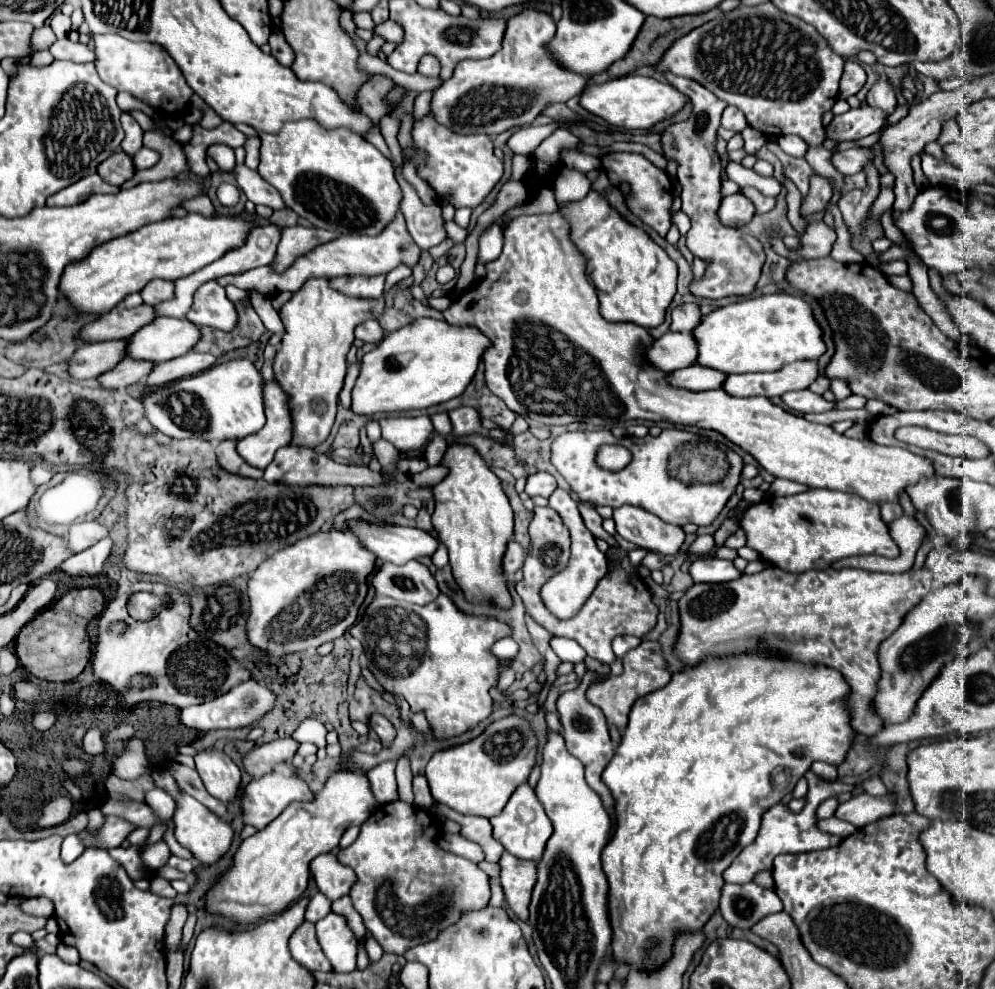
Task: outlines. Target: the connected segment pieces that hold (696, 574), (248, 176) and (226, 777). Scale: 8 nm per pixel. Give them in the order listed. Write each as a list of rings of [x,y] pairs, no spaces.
[[[698,557],[690,565],[690,575],[694,583],[726,583],[738,579],[742,573],[732,561],[718,557]]]
[[[236,165],[232,169],[236,183],[240,187],[240,191],[244,191],[244,195],[252,201],[252,203],[262,203],[268,205],[272,209],[282,209],[282,197],[278,195],[278,191],[274,191],[274,187],[270,187],[270,183],[266,183],[256,171],[248,169],[246,165]]]
[[[206,749],[206,751],[210,753],[198,753],[194,757],[204,787],[210,795],[220,799],[222,803],[232,803],[238,795],[242,771],[228,755],[214,749]]]

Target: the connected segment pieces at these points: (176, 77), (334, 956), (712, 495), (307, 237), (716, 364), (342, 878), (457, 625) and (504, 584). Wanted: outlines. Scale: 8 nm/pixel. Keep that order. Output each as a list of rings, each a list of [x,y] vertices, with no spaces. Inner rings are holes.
[[[94,35],[94,51],[96,51],[96,69],[98,75],[110,83],[118,91],[128,91],[134,97],[150,103],[170,117],[182,117],[188,109],[188,101],[192,97],[192,89],[184,81],[184,75],[178,71],[178,65],[162,47],[144,41],[130,41],[120,35]]]
[[[330,913],[316,923],[316,933],[322,951],[330,959],[336,973],[350,973],[356,969],[356,939],[344,917]]]
[[[664,429],[658,437],[646,435],[642,439],[626,435],[624,439],[616,439],[610,431],[574,431],[574,433],[562,433],[552,443],[552,465],[558,469],[558,473],[570,483],[572,491],[582,499],[590,501],[596,507],[608,505],[612,509],[622,505],[634,505],[642,507],[656,517],[660,517],[666,523],[672,525],[710,525],[718,513],[724,509],[726,501],[734,493],[736,481],[734,481],[734,451],[726,449],[726,459],[730,463],[728,477],[722,479],[722,483],[698,483],[698,485],[686,485],[676,477],[668,475],[668,457],[684,443],[694,441],[694,435],[686,435],[686,431],[678,429]],[[604,443],[620,443],[632,453],[632,461],[628,467],[624,467],[618,473],[604,471],[596,465],[596,451]]]
[[[286,227],[278,245],[278,253],[274,259],[274,269],[276,271],[284,271],[286,267],[290,267],[290,263],[312,251],[316,245],[328,243],[332,239],[336,239],[338,233],[334,231],[326,231],[326,229],[318,229],[318,227]]]
[[[772,293],[762,297],[744,299],[726,307],[712,311],[702,317],[702,323],[692,331],[698,339],[698,365],[706,365],[728,375],[732,373],[752,373],[752,371],[776,371],[788,363],[802,359],[818,359],[826,351],[826,343],[822,339],[822,329],[814,319],[812,307],[798,295],[788,293]]]
[[[332,853],[318,855],[310,863],[310,869],[312,869],[312,875],[316,879],[318,889],[330,901],[336,901],[336,899],[348,895],[350,889],[352,889],[352,885],[356,883],[354,871],[350,867],[338,863],[336,855],[332,855]]]
[[[440,593],[436,601],[422,607],[414,603],[398,603],[390,597],[376,597],[368,605],[366,617],[370,621],[352,625],[350,633],[362,641],[364,653],[370,659],[368,669],[386,691],[390,691],[396,699],[402,697],[410,705],[412,713],[422,711],[426,715],[434,739],[442,741],[454,735],[462,735],[474,729],[492,713],[492,697],[488,691],[498,685],[500,669],[498,659],[490,653],[490,647],[494,645],[494,641],[510,635],[508,625],[488,617],[464,615],[444,593]]]
[[[450,445],[442,465],[450,467],[450,473],[432,489],[436,501],[432,525],[448,549],[454,581],[466,601],[474,605],[512,609],[514,599],[508,589],[508,577],[502,571],[502,557],[514,535],[514,515],[498,477],[470,445]]]

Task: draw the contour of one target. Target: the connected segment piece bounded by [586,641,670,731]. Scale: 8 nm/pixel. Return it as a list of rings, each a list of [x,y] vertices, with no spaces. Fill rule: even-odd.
[[[642,641],[638,647],[630,649],[622,657],[622,663],[624,663],[624,671],[620,675],[608,677],[604,683],[588,687],[588,691],[586,691],[586,699],[592,705],[600,707],[606,717],[606,723],[616,727],[618,731],[624,731],[624,727],[628,723],[630,707],[638,697],[648,695],[648,693],[664,687],[670,681],[670,673],[666,671],[666,659],[662,655],[662,645],[658,641]]]

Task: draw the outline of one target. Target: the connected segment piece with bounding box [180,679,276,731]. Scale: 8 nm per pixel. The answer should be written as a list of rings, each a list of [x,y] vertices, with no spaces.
[[[248,679],[240,685],[236,685],[234,689],[230,689],[222,697],[216,697],[208,703],[202,703],[202,705],[182,709],[180,719],[186,727],[194,727],[194,729],[200,729],[200,731],[242,729],[242,727],[250,727],[250,725],[258,723],[266,713],[270,713],[274,709],[274,701],[276,701],[276,695],[268,687],[260,685],[256,679]]]

